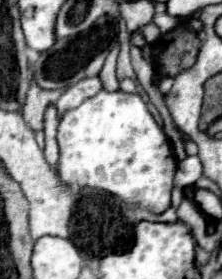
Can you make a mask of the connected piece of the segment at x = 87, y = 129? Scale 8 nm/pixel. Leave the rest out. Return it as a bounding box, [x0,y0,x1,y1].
[57,91,177,213]

